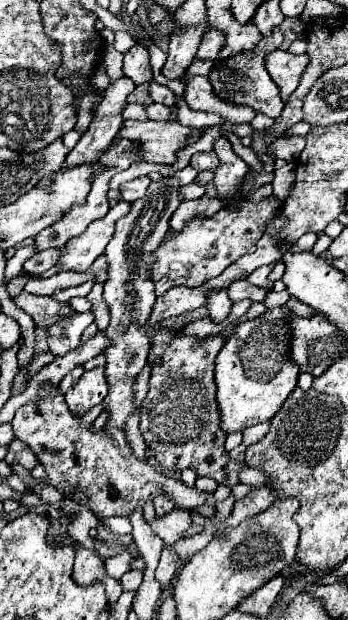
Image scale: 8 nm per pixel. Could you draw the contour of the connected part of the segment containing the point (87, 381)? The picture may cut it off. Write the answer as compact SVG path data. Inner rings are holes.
M97 367L93 371L85 371L79 383L65 393L65 403L71 413L85 413L91 407L99 405L107 397L105 389L105 375L103 367Z

